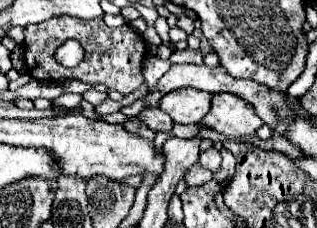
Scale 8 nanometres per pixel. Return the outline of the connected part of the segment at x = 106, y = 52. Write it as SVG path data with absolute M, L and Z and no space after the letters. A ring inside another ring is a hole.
M53 17L49 21L37 23L37 25L27 25L25 27L25 41L23 41L23 51L25 51L25 65L37 81L65 81L65 79L77 79L83 83L103 83L109 89L119 91L121 95L129 95L135 91L145 79L141 73L141 65L147 53L145 41L139 33L135 33L129 25L123 25L119 29L111 29L103 23L103 19L75 19L75 17ZM67 39L77 39L83 49L85 57L77 67L63 67L61 63L55 61L55 49L63 45Z

